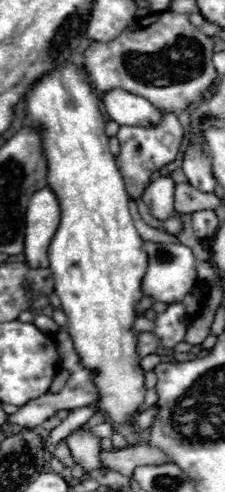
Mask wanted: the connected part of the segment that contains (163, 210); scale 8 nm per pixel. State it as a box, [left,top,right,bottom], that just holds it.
[142,175,174,221]

